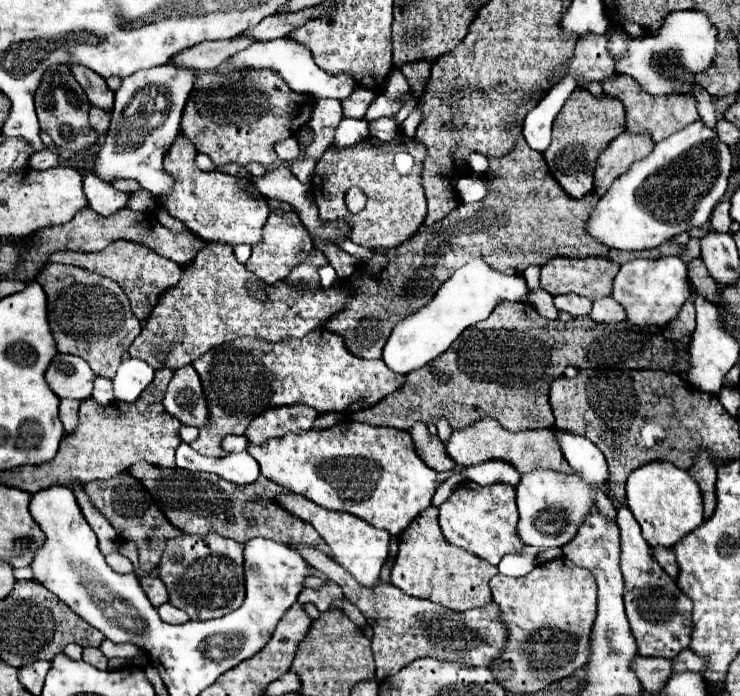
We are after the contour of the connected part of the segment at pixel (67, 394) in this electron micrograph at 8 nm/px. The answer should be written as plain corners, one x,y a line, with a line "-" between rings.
57,354
47,368
47,384
59,398
85,400
93,392
95,374
91,366
73,354

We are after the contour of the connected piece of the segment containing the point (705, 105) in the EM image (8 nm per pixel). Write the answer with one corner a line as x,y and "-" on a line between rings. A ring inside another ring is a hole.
713,101
698,102
697,110
700,118
705,122
706,126
709,126
711,130
716,132
715,126
717,123
716,107

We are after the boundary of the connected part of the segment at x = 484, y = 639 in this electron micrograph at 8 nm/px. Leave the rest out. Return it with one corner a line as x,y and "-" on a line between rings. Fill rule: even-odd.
297,546
299,554
321,574
325,574
331,582
337,582
345,594
345,600
355,604
369,626
373,628
373,656
377,664
377,678
387,678
397,674
403,666
417,658
435,658
445,662
459,662
467,666
489,666
505,646
505,626
499,620
497,604
487,604
483,608
471,608
465,612
451,612
445,606
439,606
429,600
413,598
393,586
391,582
383,582
379,578
377,586
363,588
357,584
349,572
345,572
337,562
327,558
317,548

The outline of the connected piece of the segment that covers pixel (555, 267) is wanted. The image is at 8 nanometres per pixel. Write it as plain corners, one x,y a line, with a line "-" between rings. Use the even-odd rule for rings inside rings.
553,258
541,268
541,288
551,296
557,294
579,294
589,300
605,298
613,290
613,278
619,272
619,264
603,258

